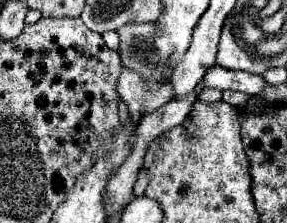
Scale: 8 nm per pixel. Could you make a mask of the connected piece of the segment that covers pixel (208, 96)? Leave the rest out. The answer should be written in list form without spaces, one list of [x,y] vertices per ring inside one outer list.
[[[203,88],[197,96],[203,104],[213,104],[213,102],[219,102],[221,100],[221,90],[215,90],[215,88]]]

